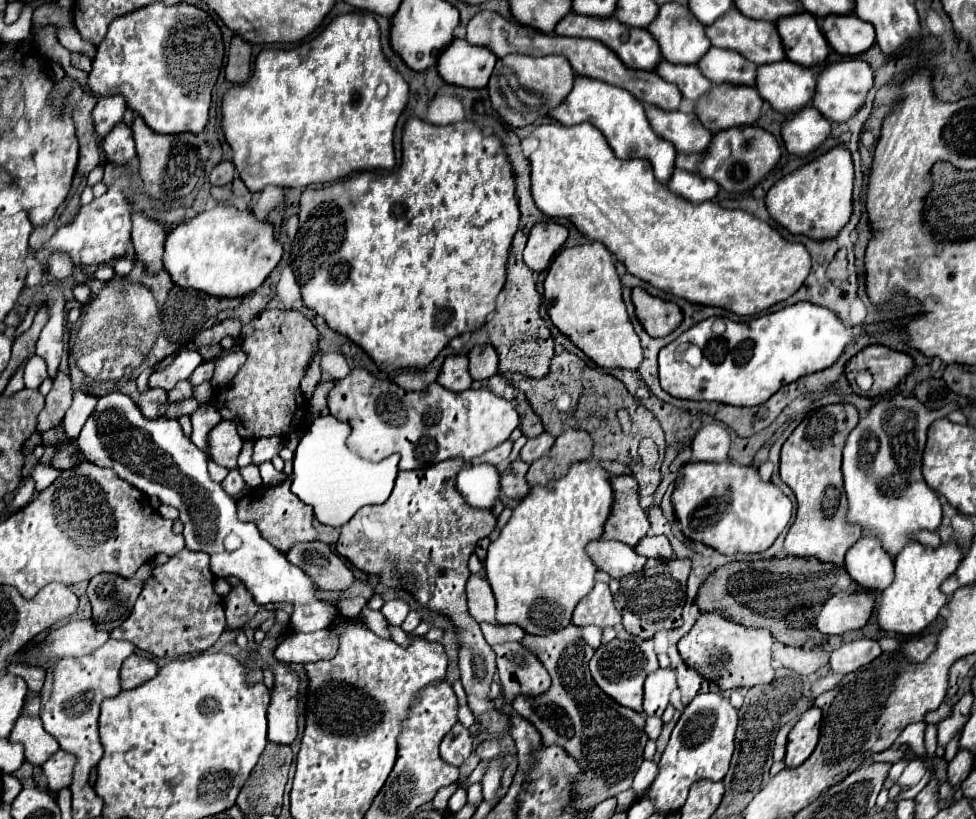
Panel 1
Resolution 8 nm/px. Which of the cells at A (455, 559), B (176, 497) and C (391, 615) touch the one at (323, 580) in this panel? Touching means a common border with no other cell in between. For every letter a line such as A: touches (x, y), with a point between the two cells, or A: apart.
A: touches (343, 558)
B: touches (301, 569)
C: apart

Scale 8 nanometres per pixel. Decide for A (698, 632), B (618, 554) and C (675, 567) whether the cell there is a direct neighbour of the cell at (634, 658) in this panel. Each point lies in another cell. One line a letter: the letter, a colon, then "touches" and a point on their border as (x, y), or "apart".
A: apart
B: apart
C: touches (643, 638)

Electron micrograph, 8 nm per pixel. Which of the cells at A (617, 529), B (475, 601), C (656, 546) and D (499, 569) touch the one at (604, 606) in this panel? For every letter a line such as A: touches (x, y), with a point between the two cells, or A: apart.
A: apart
B: apart
C: apart
D: touches (579, 601)

